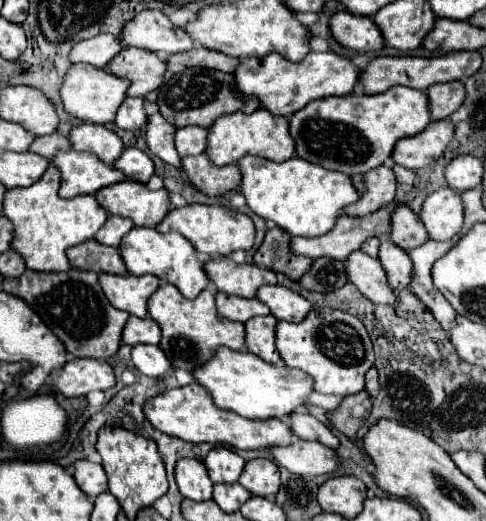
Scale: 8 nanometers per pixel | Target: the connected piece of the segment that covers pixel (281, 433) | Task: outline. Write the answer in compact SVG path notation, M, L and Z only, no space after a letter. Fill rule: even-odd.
M189 384L185 388L165 390L159 396L151 398L145 404L147 420L161 432L169 436L177 436L187 442L211 442L211 444L227 444L239 450L259 450L259 448L273 448L273 446L289 446L295 440L293 430L283 420L245 420L243 416L230 410L217 408L213 398L201 384Z

